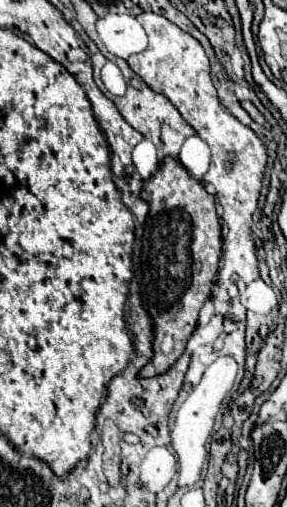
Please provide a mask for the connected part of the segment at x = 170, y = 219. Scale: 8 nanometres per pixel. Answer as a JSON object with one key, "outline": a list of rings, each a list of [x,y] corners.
{"outline":[[[164,158],[160,168],[144,180],[144,188],[140,194],[148,204],[150,212],[144,224],[144,236],[142,236],[142,300],[146,310],[156,322],[156,334],[154,334],[154,358],[150,364],[146,364],[140,372],[140,376],[156,376],[164,374],[184,352],[188,338],[192,336],[198,312],[204,304],[204,300],[210,296],[212,280],[218,274],[218,258],[222,254],[222,232],[220,232],[220,218],[216,214],[216,198],[206,192],[204,184],[190,176],[190,172],[176,160],[176,158]]]}

